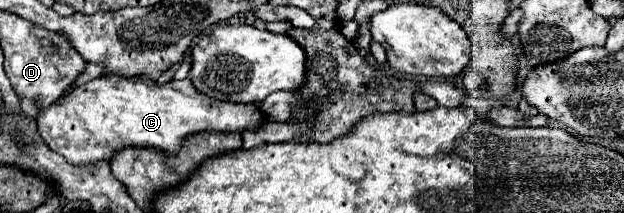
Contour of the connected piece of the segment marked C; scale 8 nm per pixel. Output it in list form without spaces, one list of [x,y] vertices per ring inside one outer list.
[[[103,74],[81,86],[71,86],[59,102],[39,108],[35,120],[43,142],[71,164],[109,160],[125,146],[151,146],[175,154],[185,136],[195,132],[243,132],[259,130],[263,124],[263,116],[255,106],[211,100],[195,90],[189,78],[155,84],[145,76],[119,78],[117,74]]]

